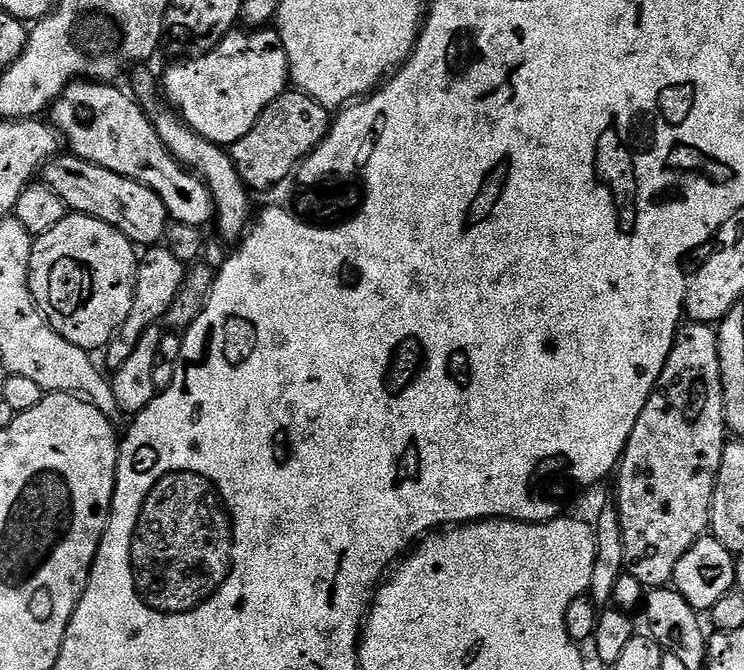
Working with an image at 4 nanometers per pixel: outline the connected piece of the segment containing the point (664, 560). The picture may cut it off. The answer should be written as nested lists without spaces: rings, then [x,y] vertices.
[[[685,323],[666,358],[666,366],[650,394],[624,454],[620,457],[614,507],[620,515],[622,538],[626,546],[624,567],[627,575],[637,579],[645,589],[662,588],[673,583],[672,575],[682,562],[682,554],[706,535],[710,528],[710,510],[714,498],[716,475],[726,443],[724,391],[718,358],[717,329],[711,324]]]

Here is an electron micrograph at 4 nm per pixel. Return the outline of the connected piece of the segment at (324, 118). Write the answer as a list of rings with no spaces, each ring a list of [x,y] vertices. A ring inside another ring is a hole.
[[[302,91],[283,92],[254,122],[254,130],[246,138],[238,138],[230,146],[230,155],[240,176],[253,193],[268,192],[288,175],[295,173],[304,159],[324,141],[330,127],[330,112]]]

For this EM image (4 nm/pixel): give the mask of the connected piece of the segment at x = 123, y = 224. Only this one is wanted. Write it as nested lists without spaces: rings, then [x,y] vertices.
[[[57,154],[42,169],[43,183],[49,184],[73,213],[98,218],[118,230],[133,246],[156,246],[161,243],[170,217],[162,198],[137,180],[114,174],[81,156]]]

